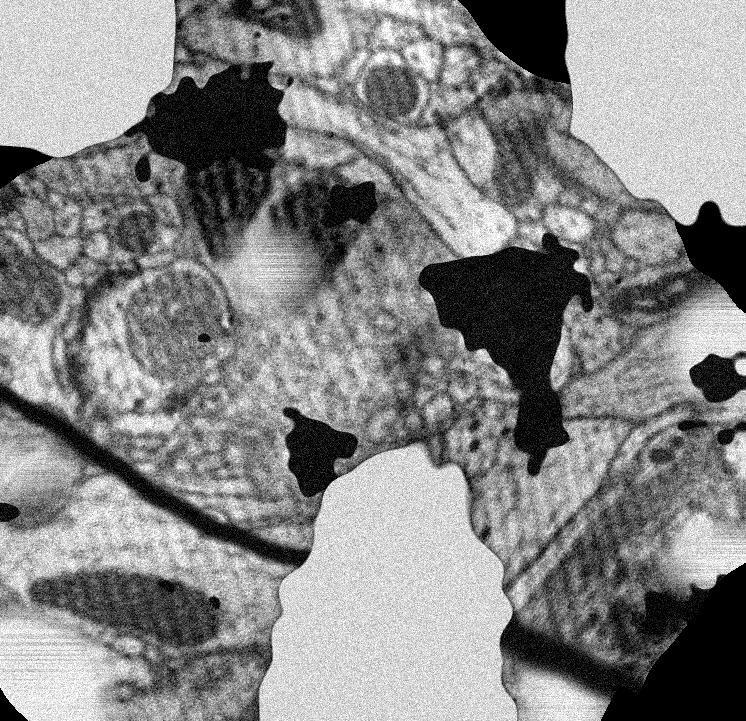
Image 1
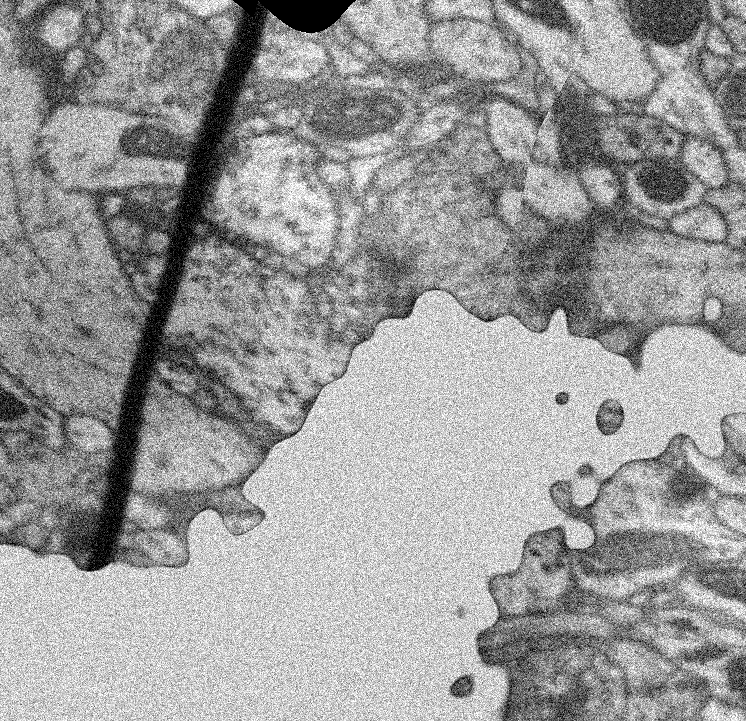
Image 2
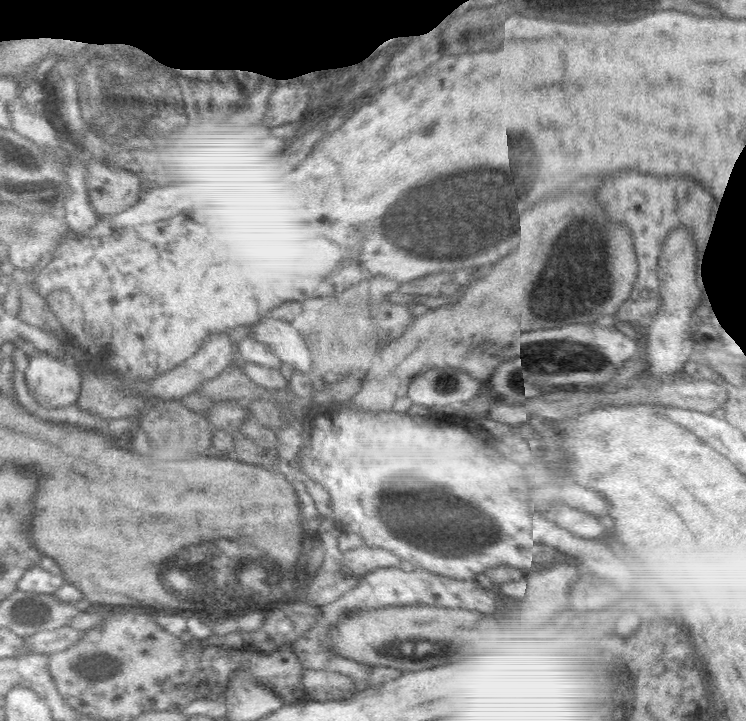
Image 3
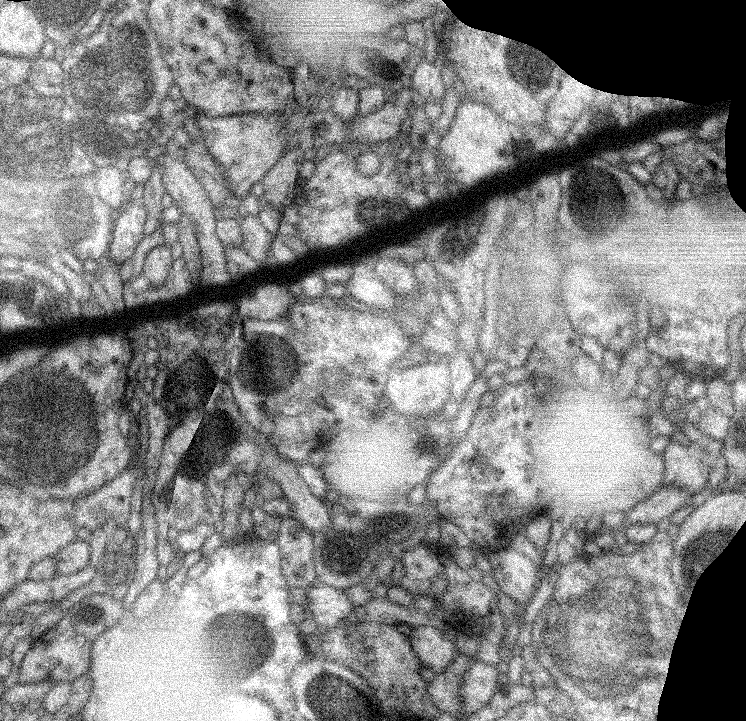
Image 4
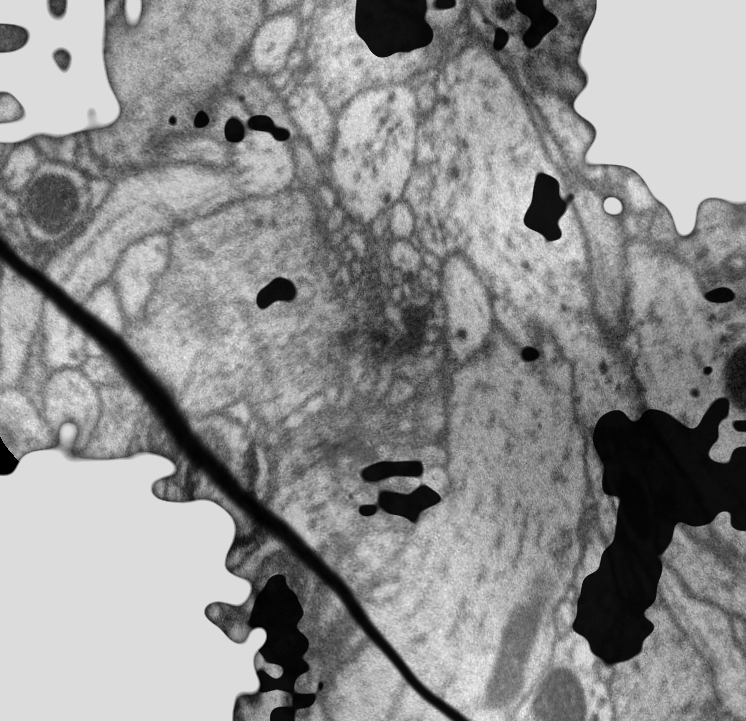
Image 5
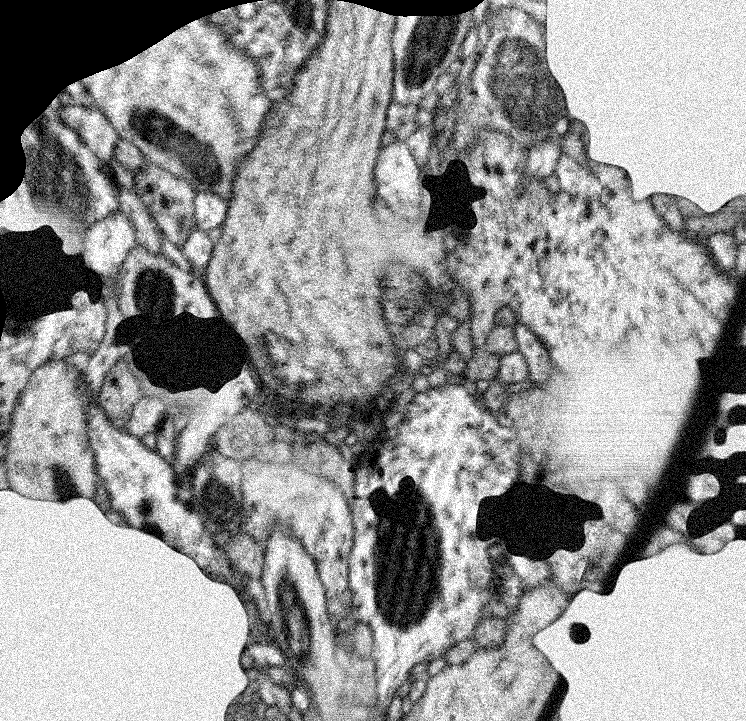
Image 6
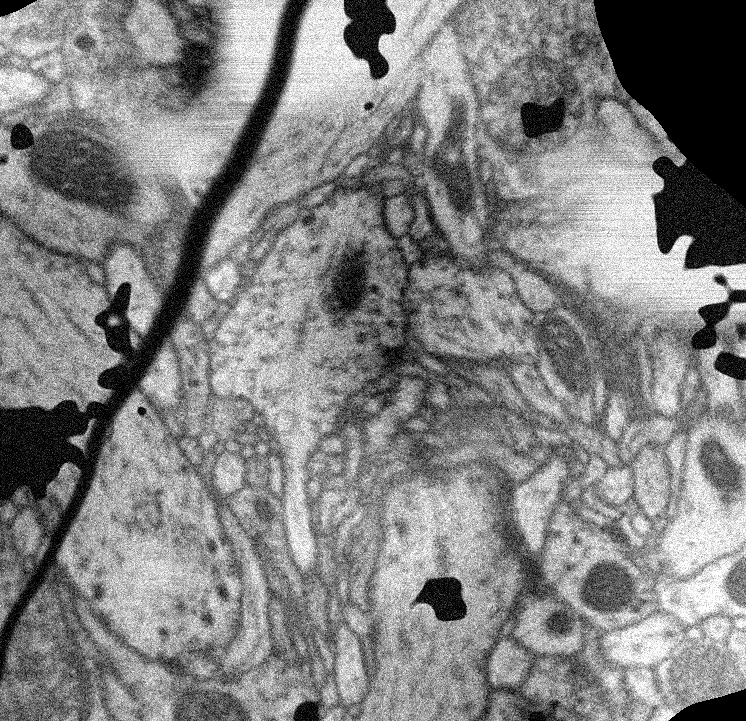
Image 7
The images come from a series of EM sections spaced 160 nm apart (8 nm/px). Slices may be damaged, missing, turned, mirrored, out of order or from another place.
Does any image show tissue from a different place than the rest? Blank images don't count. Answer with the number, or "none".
4

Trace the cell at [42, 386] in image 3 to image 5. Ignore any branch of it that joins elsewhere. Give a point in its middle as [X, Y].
[151, 197]

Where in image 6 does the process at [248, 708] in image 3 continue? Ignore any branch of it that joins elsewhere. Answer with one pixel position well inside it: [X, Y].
[233, 388]

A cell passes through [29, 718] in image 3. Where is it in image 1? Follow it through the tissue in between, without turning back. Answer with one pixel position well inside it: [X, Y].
[425, 57]

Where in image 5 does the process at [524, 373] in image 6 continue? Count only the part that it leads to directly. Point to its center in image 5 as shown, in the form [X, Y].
[403, 254]

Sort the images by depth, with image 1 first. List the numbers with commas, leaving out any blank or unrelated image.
1, 5, 2, 7, 6, 3

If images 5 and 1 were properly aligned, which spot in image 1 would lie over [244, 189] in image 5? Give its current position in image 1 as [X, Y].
[457, 231]

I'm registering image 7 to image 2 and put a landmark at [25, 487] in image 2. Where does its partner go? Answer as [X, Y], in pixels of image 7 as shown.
[96, 92]

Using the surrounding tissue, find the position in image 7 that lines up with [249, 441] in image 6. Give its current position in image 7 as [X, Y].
[538, 409]

